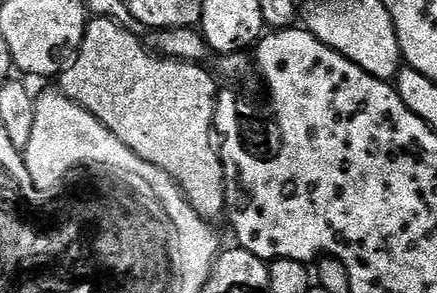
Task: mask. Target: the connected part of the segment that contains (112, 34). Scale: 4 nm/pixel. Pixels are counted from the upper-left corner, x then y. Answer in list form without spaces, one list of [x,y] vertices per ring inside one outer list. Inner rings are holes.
[[[107,17],[90,19],[85,25],[85,37],[77,57],[59,77],[59,91],[68,100],[82,104],[85,109],[119,142],[127,142],[143,162],[159,166],[177,183],[185,193],[191,206],[207,222],[219,217],[225,211],[225,169],[223,156],[213,149],[213,132],[217,116],[219,87],[213,76],[200,63],[188,60],[166,60],[145,47],[142,37],[131,34],[123,26]]]

